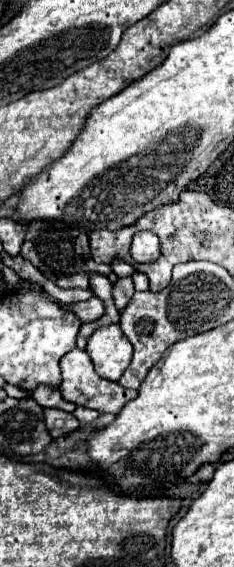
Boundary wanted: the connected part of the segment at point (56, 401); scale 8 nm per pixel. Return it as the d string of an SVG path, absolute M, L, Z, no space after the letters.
M40 385L40 387L32 393L32 399L34 399L36 403L40 403L42 407L52 407L52 409L62 409L62 411L66 409L66 411L70 411L70 413L76 409L72 403L64 401L58 391L48 389L46 385Z

